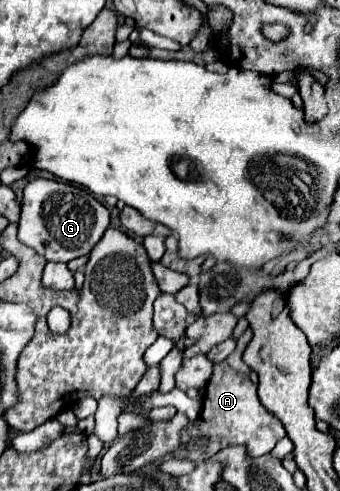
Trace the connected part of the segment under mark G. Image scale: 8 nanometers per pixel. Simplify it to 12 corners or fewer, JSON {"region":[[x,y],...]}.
{"region":[[26,184],[18,238],[70,262],[104,236],[108,210],[84,186]]}

